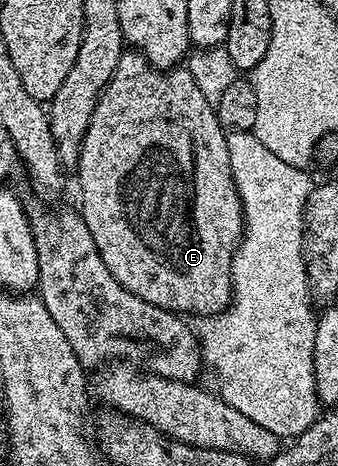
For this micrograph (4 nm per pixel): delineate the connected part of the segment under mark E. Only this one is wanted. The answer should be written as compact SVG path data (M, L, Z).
M125 50L118 61L118 69L114 69L114 77L100 94L94 117L90 117L90 125L86 129L80 160L76 163L74 174L80 178L79 213L86 221L86 229L90 229L90 237L94 237L94 245L98 245L98 253L102 253L102 261L106 261L106 269L114 273L114 281L118 281L118 285L134 293L134 297L150 301L150 305L165 307L168 311L177 313L193 311L196 317L219 315L228 308L232 301L232 259L244 238L244 207L240 203L240 194L230 171L228 136L224 126L218 121L214 104L206 101L202 89L198 89L189 71L180 65L161 69L155 67L139 51Z

